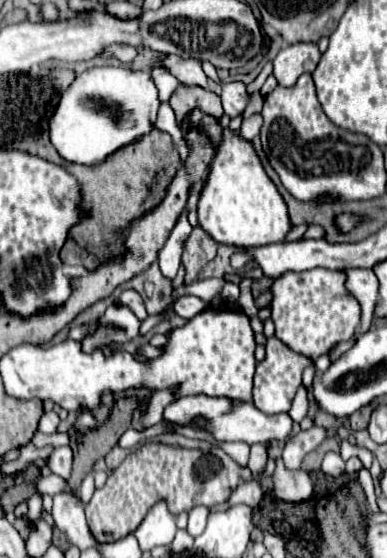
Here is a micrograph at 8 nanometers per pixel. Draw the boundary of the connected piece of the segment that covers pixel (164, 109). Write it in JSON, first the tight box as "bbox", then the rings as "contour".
{"bbox":[156,101,189,162],"contour":[[[168,101],[162,103],[158,110],[156,128],[162,132],[167,132],[172,137],[172,140],[178,148],[180,158],[184,162],[187,159],[189,150]]]}

